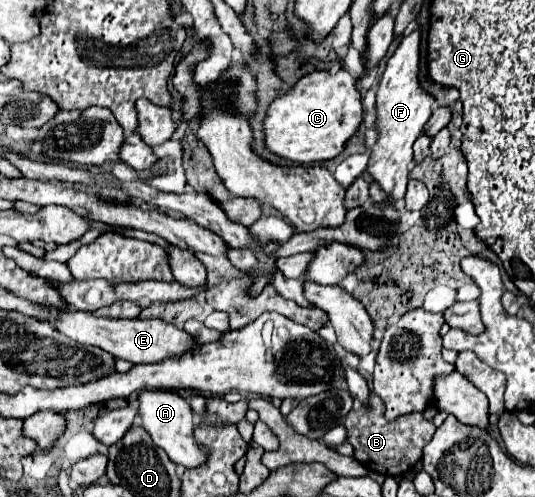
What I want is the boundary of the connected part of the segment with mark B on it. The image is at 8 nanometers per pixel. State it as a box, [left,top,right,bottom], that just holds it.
[343,392,435,476]

